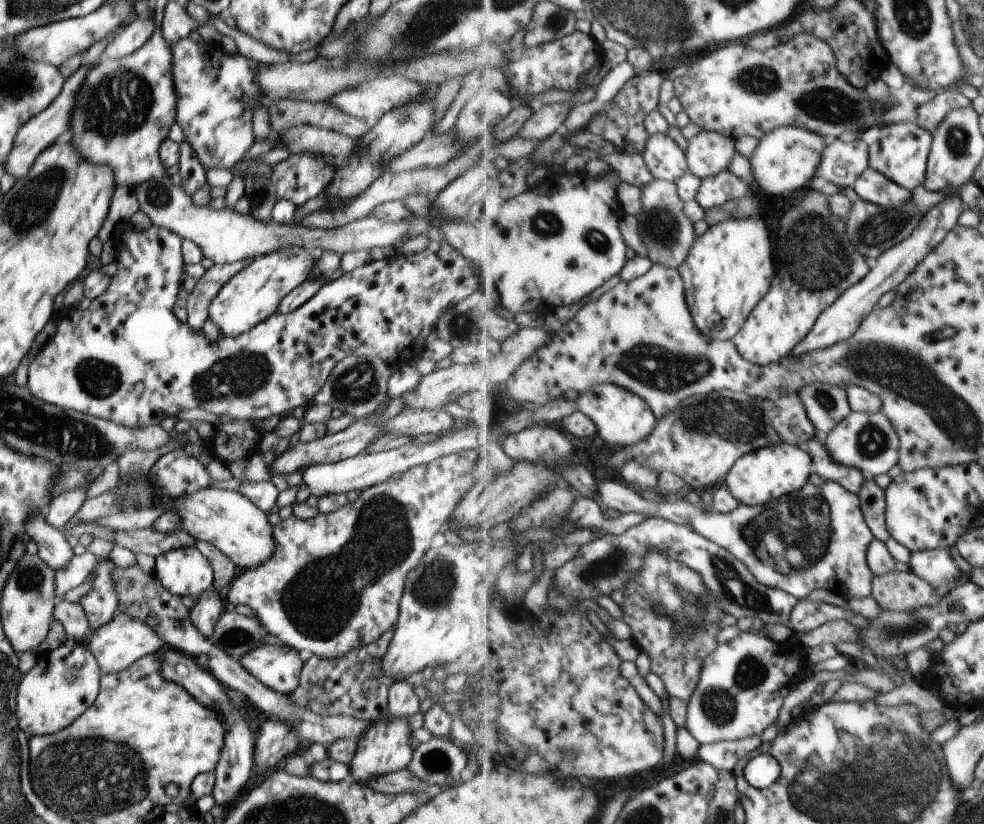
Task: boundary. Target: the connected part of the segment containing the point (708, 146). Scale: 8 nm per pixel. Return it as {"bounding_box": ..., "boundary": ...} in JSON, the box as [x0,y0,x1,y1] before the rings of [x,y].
{"bounding_box":[686,130,735,179],"boundary":[[[701,130],[696,137],[688,140],[686,155],[689,159],[689,168],[693,174],[704,179],[730,168],[731,161],[735,156],[735,142],[724,134],[715,131]]]}

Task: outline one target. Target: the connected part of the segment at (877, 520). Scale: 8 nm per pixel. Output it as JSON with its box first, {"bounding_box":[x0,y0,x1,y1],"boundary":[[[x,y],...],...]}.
{"bounding_box":[858,479,892,540],"boundary":[[[867,479],[858,495],[861,497],[862,510],[873,534],[879,540],[889,540],[892,533],[887,521],[888,499],[886,489],[879,488],[873,480]]]}

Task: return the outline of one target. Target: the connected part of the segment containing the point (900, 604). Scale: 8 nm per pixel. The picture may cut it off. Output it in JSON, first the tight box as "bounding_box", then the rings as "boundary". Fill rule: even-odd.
{"bounding_box":[872,569,935,613],"boundary":[[[911,569],[904,572],[895,570],[876,576],[872,596],[885,611],[912,613],[919,607],[932,605],[935,589]]]}

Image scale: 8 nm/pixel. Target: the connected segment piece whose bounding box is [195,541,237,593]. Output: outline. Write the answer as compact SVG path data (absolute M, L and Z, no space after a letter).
M197 541L195 548L208 560L212 568L211 589L223 592L237 575L236 566L216 546L205 541Z

